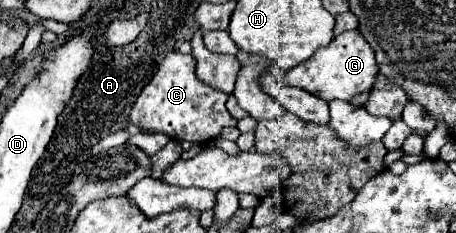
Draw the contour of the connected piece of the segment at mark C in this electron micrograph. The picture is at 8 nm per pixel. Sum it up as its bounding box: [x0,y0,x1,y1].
[130,52,238,144]

